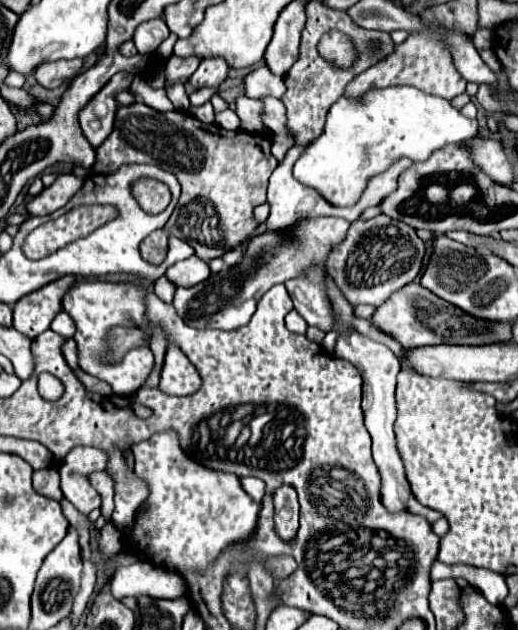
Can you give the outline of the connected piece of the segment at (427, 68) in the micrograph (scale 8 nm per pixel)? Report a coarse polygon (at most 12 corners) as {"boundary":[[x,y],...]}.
{"boundary":[[436,32],[410,34],[354,76],[344,96],[414,86],[444,100],[466,90]]}

